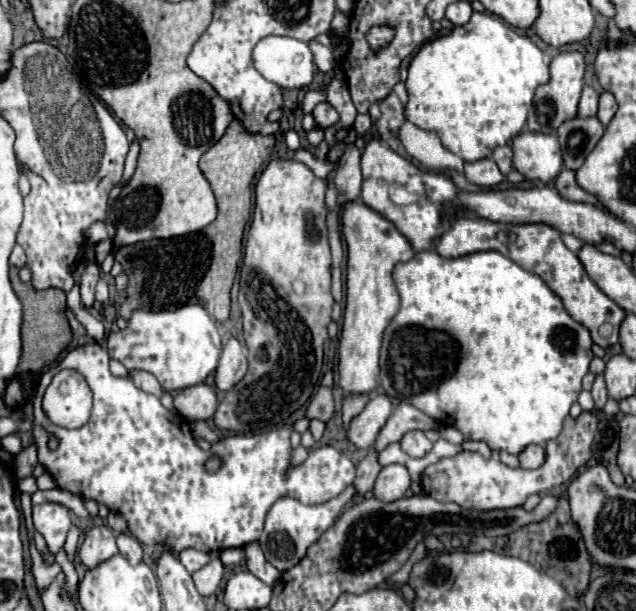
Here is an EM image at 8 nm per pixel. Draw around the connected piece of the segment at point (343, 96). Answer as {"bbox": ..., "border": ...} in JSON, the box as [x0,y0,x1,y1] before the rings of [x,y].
{"bbox":[326,78,356,138],"border":[[[332,78],[330,86],[328,86],[328,102],[336,108],[336,112],[340,114],[340,122],[334,128],[326,130],[326,138],[332,138],[340,128],[350,128],[354,124],[356,118],[356,108],[350,100],[350,92],[340,88],[340,80]]]}

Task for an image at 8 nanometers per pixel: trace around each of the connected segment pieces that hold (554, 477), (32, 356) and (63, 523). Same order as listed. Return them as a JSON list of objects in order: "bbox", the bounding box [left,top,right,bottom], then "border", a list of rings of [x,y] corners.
[{"bbox":[422,410,598,510],"border":[[[594,410],[582,412],[578,418],[568,416],[558,438],[546,442],[544,446],[546,458],[542,466],[534,470],[510,468],[500,460],[494,460],[494,458],[486,460],[476,452],[462,450],[452,458],[444,458],[428,466],[422,474],[422,490],[424,494],[436,500],[456,502],[464,508],[476,508],[476,510],[496,510],[496,508],[506,510],[506,508],[522,506],[530,494],[546,492],[554,486],[560,486],[576,472],[580,472],[580,466],[582,468],[586,466],[586,462],[592,456],[592,440],[594,440],[596,426],[598,426],[598,416]]]},{"bbox":[10,266,72,372],"border":[[[10,266],[10,282],[16,292],[16,296],[22,300],[24,306],[24,318],[22,318],[22,360],[20,360],[20,370],[22,372],[40,372],[44,366],[52,364],[58,354],[68,346],[72,340],[72,330],[70,324],[64,316],[64,306],[66,306],[66,294],[58,288],[48,288],[48,290],[34,290],[32,286],[24,284],[18,278],[18,268]]]},{"bbox":[32,504,72,554],"border":[[[36,504],[32,506],[32,520],[36,532],[40,532],[46,540],[46,548],[50,554],[58,554],[64,548],[66,534],[72,526],[70,510],[60,504]]]}]

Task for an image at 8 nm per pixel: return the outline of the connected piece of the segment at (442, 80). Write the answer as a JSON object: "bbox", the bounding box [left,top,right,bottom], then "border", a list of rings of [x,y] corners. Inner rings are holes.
{"bbox":[404,12,548,160],"border":[[[474,12],[470,22],[454,26],[450,34],[422,44],[418,54],[412,58],[406,78],[408,102],[404,106],[404,116],[418,128],[436,132],[442,144],[462,160],[482,160],[488,158],[496,146],[510,142],[524,130],[534,90],[548,82],[548,78],[548,64],[542,58],[542,50],[528,36],[518,34],[510,24],[494,14]]]}

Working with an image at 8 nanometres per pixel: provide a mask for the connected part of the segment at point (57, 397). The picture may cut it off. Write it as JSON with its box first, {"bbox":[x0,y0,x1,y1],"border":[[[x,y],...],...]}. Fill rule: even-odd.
{"bbox":[42,370,92,428],"border":[[[62,370],[46,388],[42,408],[50,422],[64,428],[80,428],[92,410],[90,386],[76,370]]]}

